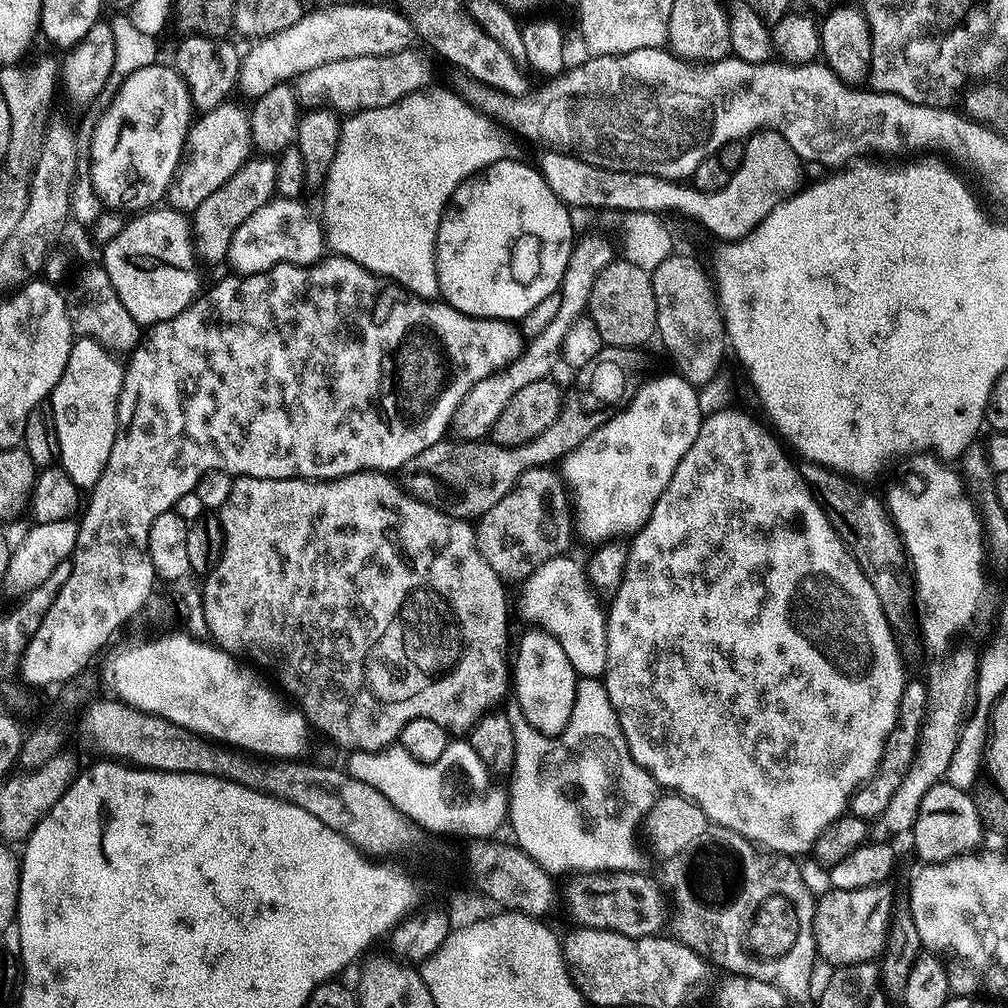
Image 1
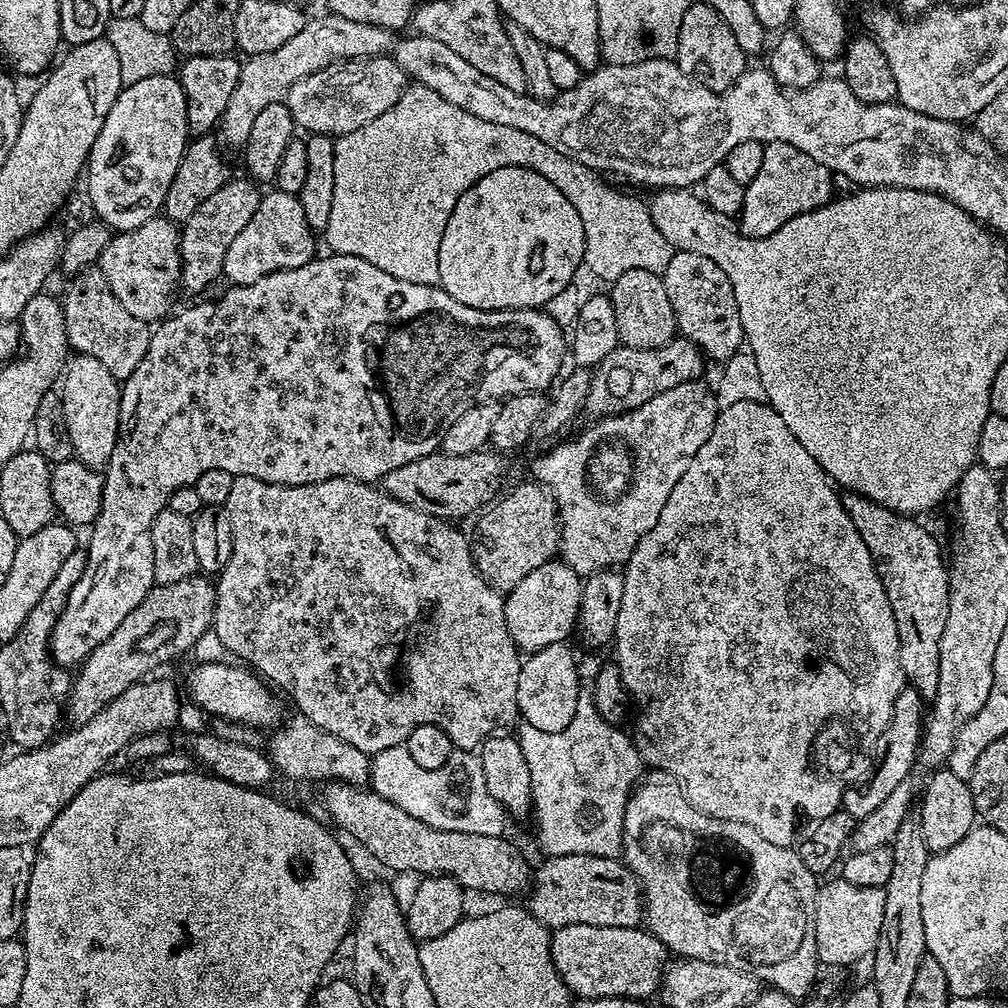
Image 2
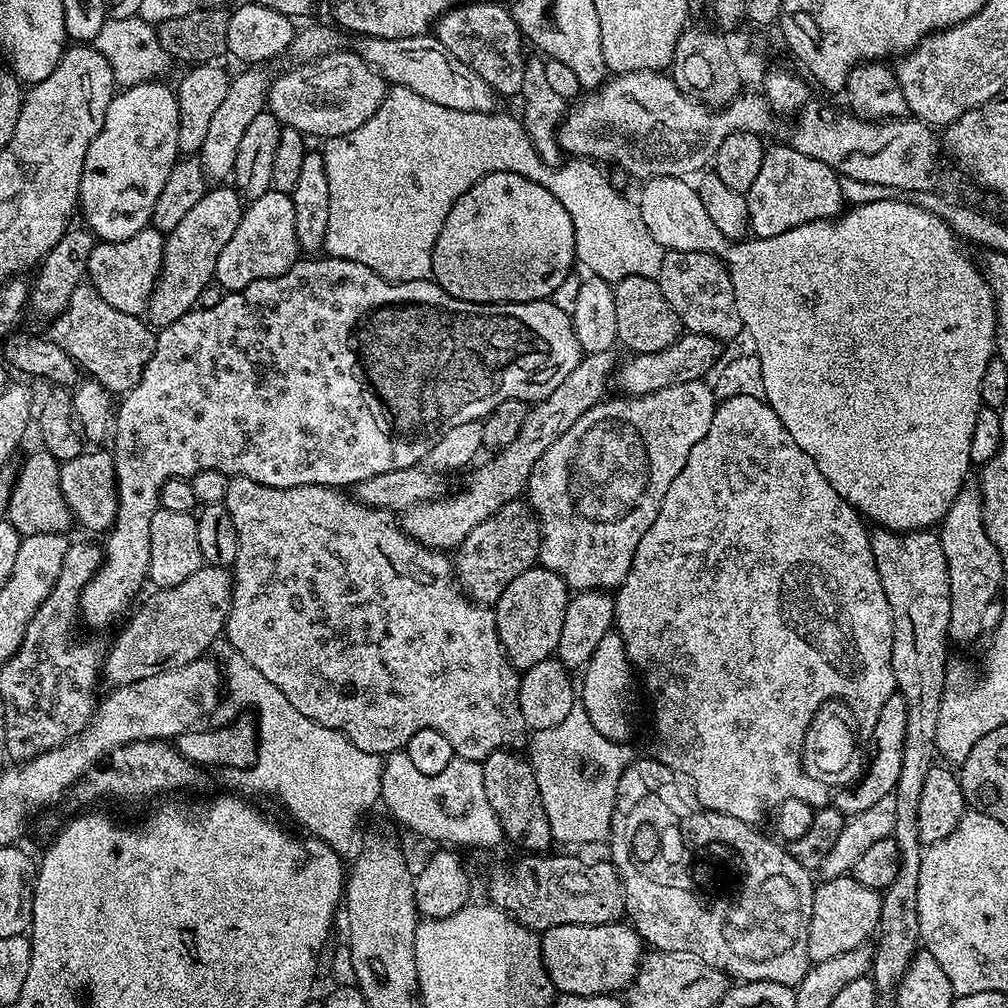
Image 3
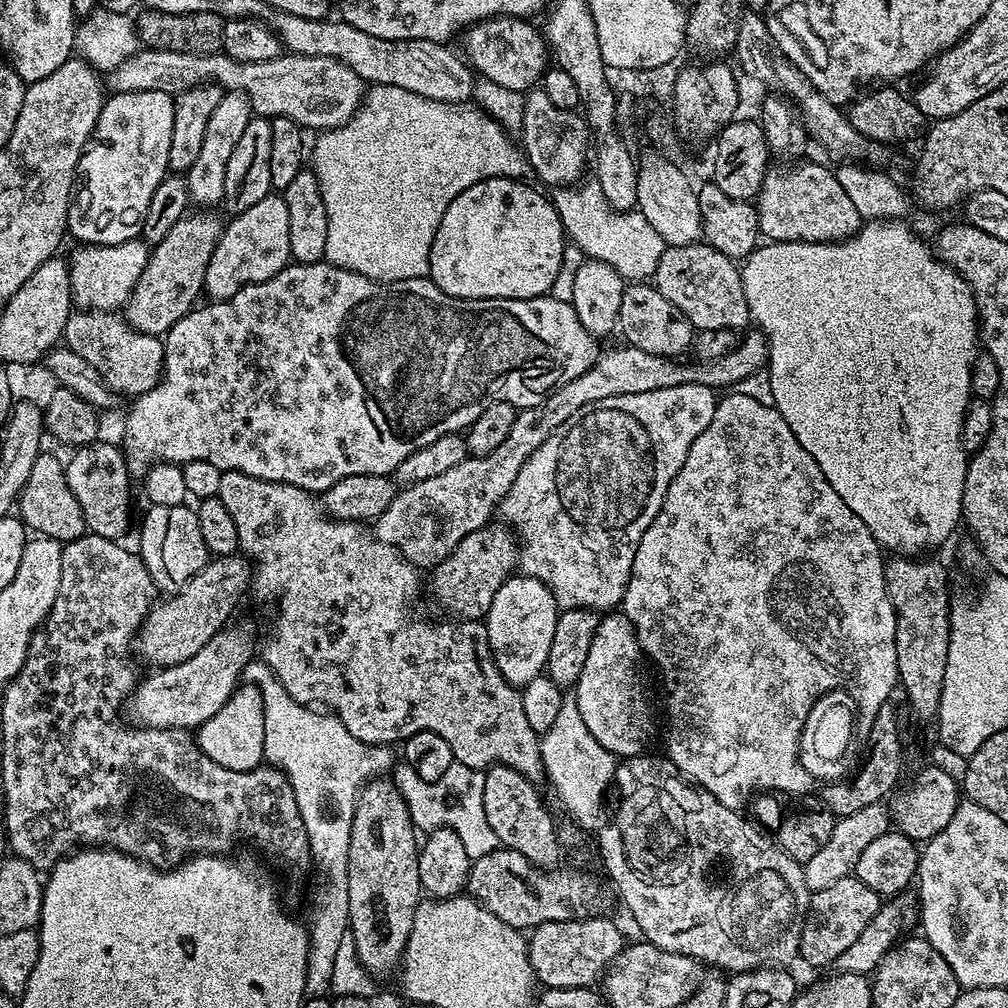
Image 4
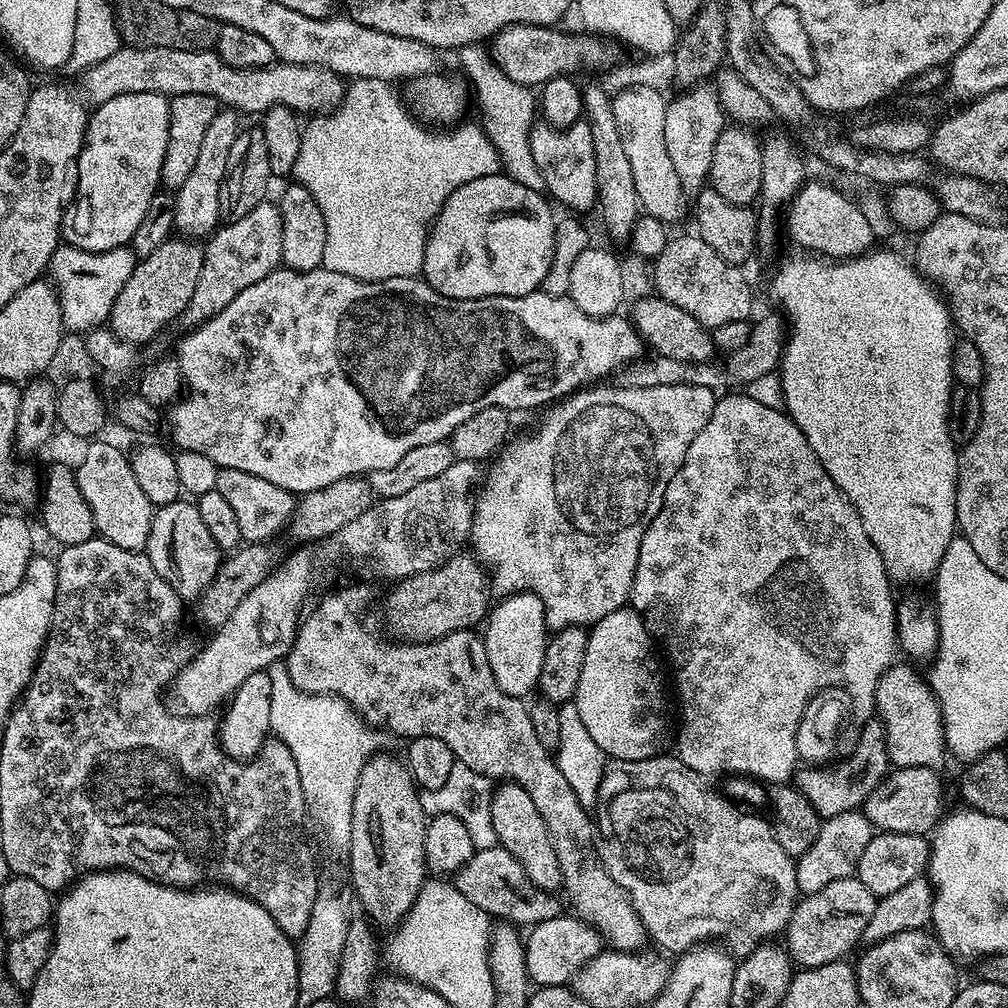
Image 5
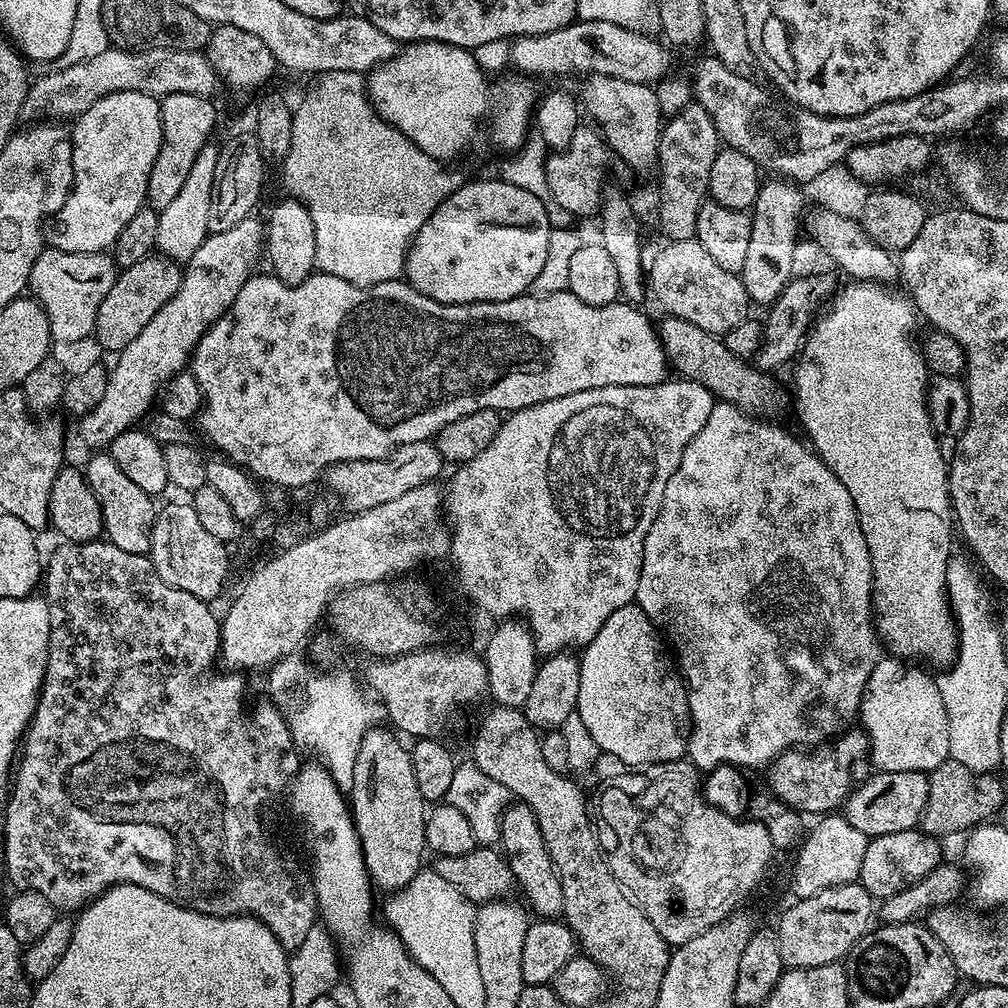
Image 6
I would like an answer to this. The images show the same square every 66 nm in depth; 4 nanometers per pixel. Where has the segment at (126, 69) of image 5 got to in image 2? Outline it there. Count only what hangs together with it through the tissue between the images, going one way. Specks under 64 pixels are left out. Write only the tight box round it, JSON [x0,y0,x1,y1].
[286,54,409,138]

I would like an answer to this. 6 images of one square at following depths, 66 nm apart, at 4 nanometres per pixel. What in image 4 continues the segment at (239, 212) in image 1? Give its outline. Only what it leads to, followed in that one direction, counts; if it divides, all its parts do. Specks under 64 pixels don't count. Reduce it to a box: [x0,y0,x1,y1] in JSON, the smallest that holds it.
[122,211,225,337]

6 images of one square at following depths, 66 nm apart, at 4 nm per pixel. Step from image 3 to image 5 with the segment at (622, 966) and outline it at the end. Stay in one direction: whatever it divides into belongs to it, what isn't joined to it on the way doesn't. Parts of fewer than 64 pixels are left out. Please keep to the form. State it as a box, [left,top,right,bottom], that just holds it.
[524,914,602,986]

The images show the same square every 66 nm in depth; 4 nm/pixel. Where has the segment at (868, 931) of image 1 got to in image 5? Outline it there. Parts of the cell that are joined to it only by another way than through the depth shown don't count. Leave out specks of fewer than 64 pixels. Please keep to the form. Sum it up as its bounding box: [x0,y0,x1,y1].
[786,875,877,969]

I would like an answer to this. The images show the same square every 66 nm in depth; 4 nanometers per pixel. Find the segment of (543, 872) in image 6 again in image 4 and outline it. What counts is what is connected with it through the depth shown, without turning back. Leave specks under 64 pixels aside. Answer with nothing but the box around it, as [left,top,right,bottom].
[482,764,562,870]

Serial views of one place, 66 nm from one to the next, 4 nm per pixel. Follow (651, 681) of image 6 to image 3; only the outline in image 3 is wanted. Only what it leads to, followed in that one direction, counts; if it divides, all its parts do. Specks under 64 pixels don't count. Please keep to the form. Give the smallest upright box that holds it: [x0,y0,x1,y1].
[578,631,636,741]

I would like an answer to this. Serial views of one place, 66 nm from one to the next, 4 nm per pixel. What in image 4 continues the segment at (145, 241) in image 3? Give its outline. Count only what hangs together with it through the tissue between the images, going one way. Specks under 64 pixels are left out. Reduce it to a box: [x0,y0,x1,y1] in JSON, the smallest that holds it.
[68,238,149,312]

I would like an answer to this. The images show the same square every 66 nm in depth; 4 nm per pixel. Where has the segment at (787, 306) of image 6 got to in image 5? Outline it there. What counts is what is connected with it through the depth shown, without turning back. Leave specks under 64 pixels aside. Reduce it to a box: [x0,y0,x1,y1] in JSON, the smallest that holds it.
[619,315,786,390]

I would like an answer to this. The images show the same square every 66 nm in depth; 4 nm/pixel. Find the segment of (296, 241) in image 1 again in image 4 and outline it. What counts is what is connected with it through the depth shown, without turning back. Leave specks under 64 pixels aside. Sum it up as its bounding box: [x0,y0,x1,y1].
[204,194,290,301]

